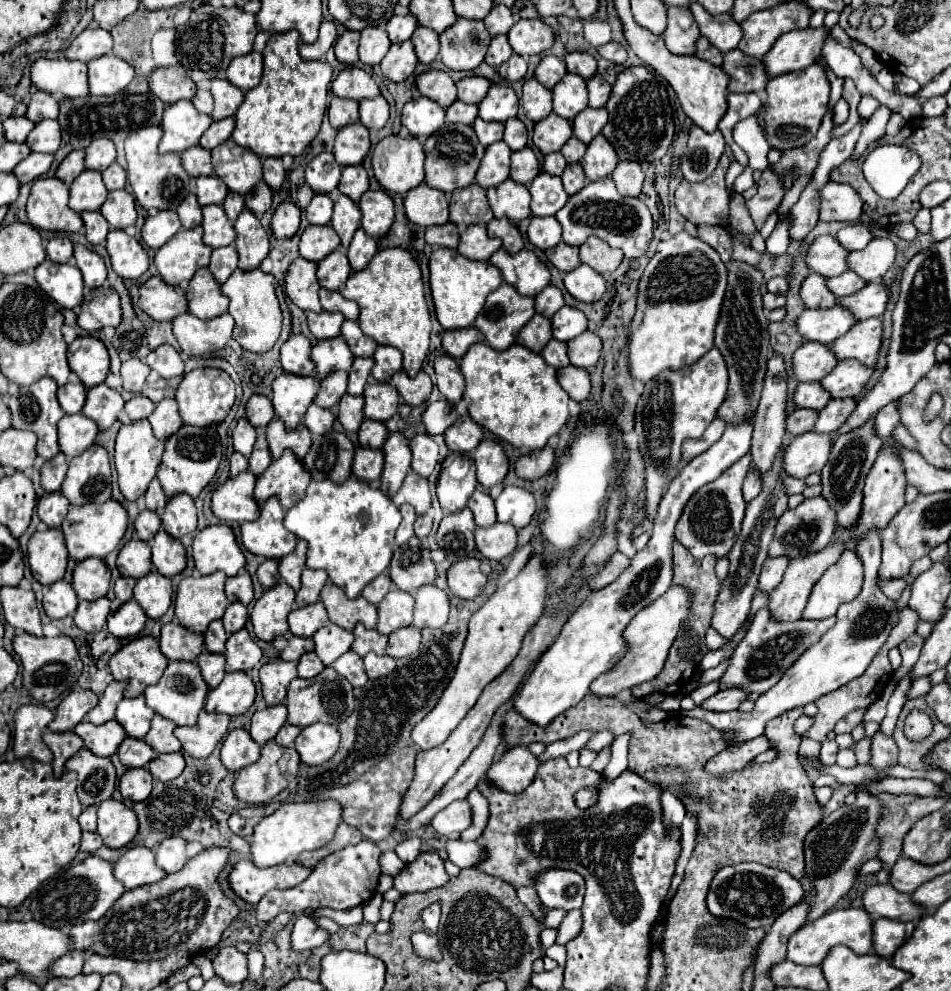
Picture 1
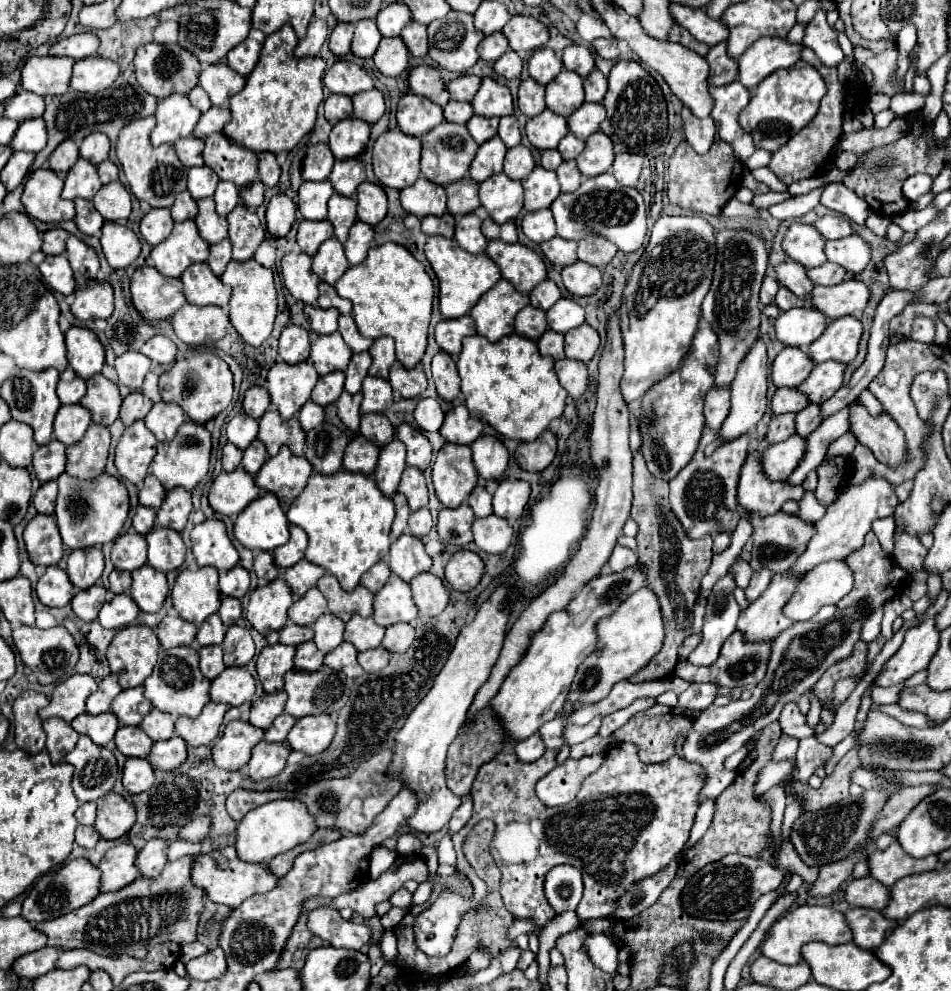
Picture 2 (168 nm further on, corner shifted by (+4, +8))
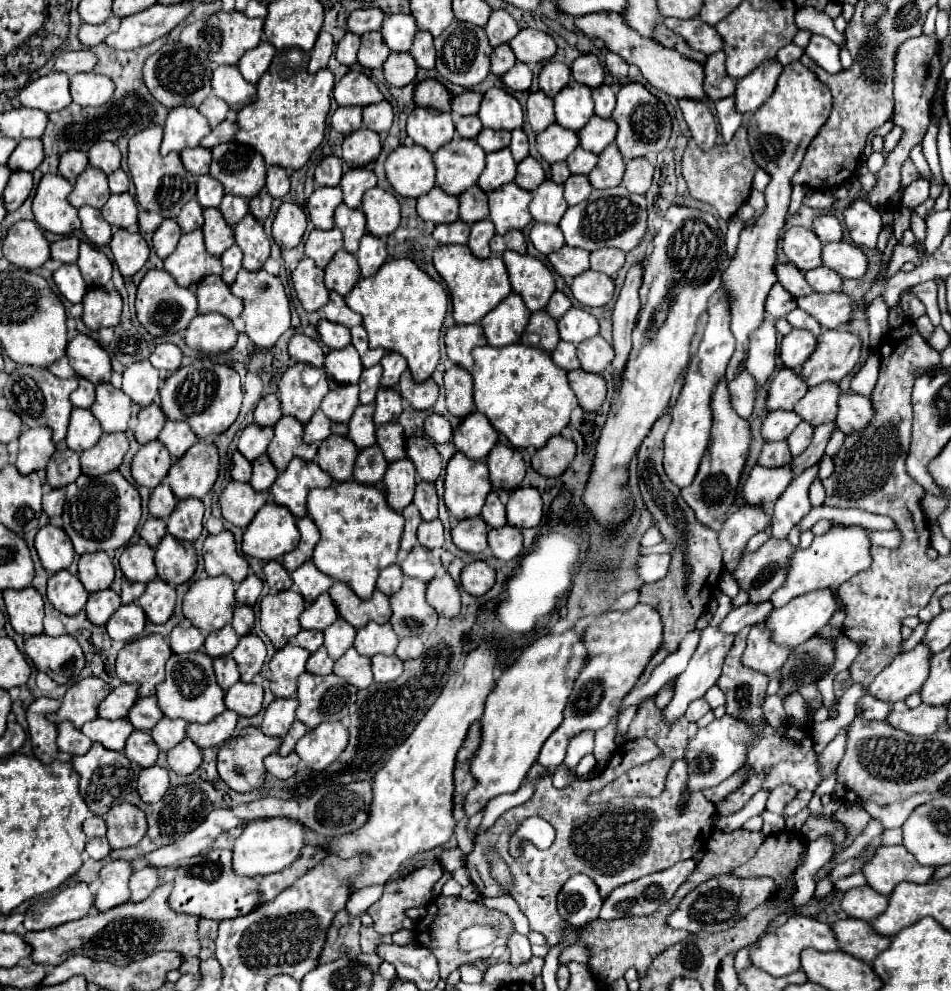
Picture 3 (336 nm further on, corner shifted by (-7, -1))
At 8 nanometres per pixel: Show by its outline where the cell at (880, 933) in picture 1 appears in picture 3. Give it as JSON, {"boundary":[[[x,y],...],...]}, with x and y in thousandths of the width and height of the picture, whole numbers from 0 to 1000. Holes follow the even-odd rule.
{"boundary":[[[884,927],[874,933],[874,939],[882,952],[882,958],[916,972],[931,956],[935,956],[935,948],[928,948],[924,941],[916,939],[916,933],[905,927]]]}

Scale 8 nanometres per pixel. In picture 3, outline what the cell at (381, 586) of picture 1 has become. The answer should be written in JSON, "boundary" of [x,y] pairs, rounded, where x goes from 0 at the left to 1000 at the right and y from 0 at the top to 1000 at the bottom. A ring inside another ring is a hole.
{"boundary":[[[417,568],[405,572],[396,584],[396,594],[403,596],[405,600],[417,598],[422,594],[422,590],[424,590],[424,576]]]}

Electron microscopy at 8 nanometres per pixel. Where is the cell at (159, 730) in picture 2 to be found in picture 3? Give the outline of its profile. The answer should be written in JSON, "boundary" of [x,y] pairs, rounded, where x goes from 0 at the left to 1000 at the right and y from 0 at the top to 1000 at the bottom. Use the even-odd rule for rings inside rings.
{"boundary":[[[171,724],[159,738],[159,744],[161,748],[167,752],[169,758],[178,758],[182,756],[188,748],[195,746],[195,734],[197,734],[197,728],[192,726],[176,726]]]}

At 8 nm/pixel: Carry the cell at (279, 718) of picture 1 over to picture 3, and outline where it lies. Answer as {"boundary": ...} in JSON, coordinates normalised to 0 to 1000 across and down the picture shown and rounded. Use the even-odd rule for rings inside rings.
{"boundary":[[[304,703],[304,705],[289,705],[277,724],[277,734],[274,738],[279,742],[289,742],[289,744],[298,744],[306,730],[310,728],[310,715],[312,715],[312,703]]]}

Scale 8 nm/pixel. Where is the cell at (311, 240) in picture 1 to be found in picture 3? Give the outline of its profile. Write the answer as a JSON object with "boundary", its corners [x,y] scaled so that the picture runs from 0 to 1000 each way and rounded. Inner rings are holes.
{"boundary":[[[354,229],[346,233],[329,231],[321,245],[321,257],[327,259],[333,269],[340,271],[359,249],[361,249],[361,235]]]}

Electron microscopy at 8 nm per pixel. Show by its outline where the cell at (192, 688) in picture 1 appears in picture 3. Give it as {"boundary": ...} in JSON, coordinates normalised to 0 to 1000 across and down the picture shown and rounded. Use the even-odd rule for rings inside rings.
{"boundary":[[[195,659],[195,661],[180,661],[176,667],[176,685],[165,691],[165,705],[169,711],[171,705],[171,721],[178,726],[195,726],[197,730],[220,730],[224,724],[237,717],[234,709],[237,697],[228,691],[224,679],[224,665],[216,659]]]}

